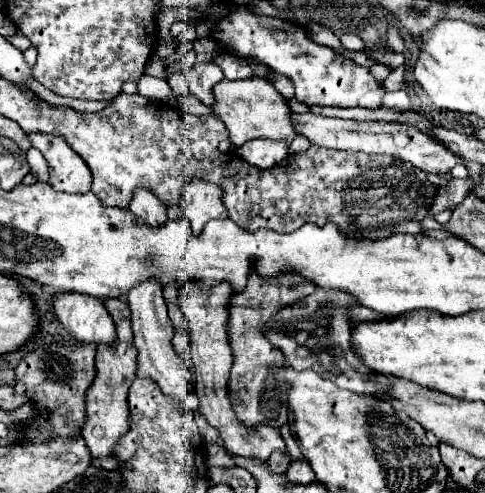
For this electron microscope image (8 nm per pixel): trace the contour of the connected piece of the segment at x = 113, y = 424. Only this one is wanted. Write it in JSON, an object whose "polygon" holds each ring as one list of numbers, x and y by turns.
{"polygon":[[109,298,105,302,107,312,111,314,117,328,115,348,97,348,97,376,95,384,91,384,91,392,87,392,87,424,83,426,83,440,91,452,91,458,107,458,113,456,119,438,129,432,129,408,127,408,127,390,131,380,135,378,135,346,131,344,131,322,127,304,117,298]]}

